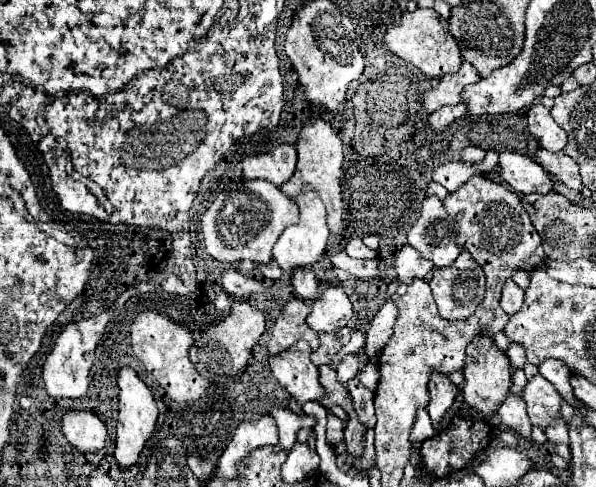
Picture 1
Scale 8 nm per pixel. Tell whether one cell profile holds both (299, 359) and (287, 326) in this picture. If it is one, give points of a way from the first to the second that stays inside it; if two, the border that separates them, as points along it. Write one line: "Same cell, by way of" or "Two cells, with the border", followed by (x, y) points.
Two cells, with the border (270, 356), (279, 355), (280, 352), (285, 351), (285, 349), (292, 347), (295, 343), (298, 343), (302, 340), (308, 341), (309, 345), (312, 347)

